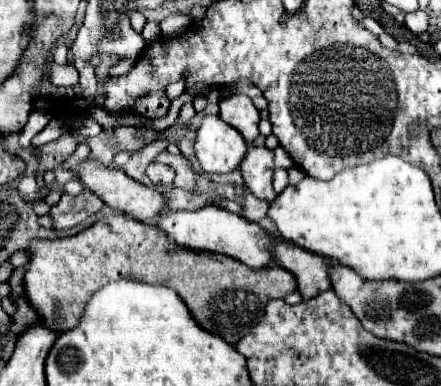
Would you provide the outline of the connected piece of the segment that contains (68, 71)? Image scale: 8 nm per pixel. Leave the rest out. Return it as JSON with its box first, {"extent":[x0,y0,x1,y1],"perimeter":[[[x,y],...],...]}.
{"extent":[48,63,80,94],"perimeter":[[[52,63],[48,76],[53,85],[58,87],[71,86],[76,94],[80,92],[79,73],[73,65],[60,66]]]}

